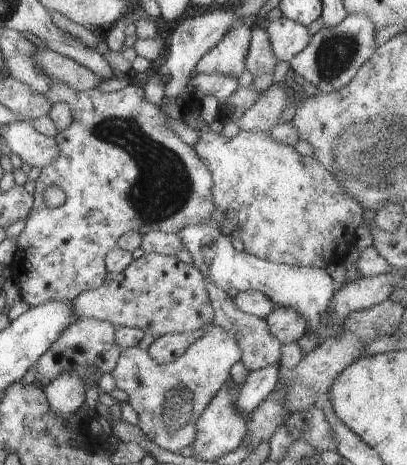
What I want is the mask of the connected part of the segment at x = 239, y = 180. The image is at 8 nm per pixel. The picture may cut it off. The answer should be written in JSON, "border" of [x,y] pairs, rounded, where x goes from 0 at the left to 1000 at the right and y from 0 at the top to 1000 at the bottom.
{"border":[[[496,275],[484,282],[489,288],[484,310],[477,310],[474,320],[484,325],[484,333],[494,346],[511,359],[523,383],[523,432],[526,456],[514,477],[531,484],[538,497],[555,505],[565,516],[590,516],[600,525],[600,540],[609,546],[631,551],[634,555],[671,563],[693,566],[720,574],[781,574],[799,578],[808,568],[843,563],[860,533],[870,527],[870,516],[877,503],[877,490],[889,482],[892,443],[872,432],[862,417],[843,406],[843,396],[774,338],[749,338],[717,312],[686,308],[668,290],[666,282],[602,282],[595,277],[580,292],[560,297],[543,286],[526,286],[511,275]]]}

